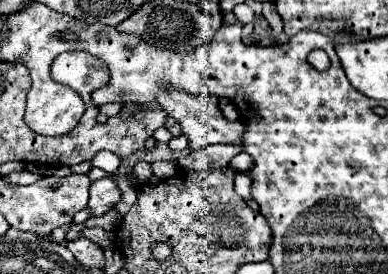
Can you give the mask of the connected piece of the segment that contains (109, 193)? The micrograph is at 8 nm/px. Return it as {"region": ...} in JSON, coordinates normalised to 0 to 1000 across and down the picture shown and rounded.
{"region":[[[276,642],[276,650],[235,664],[224,759],[229,759],[235,788],[265,788],[307,737],[307,723],[312,723],[312,701],[307,701],[302,672],[291,664],[291,650]]]}

